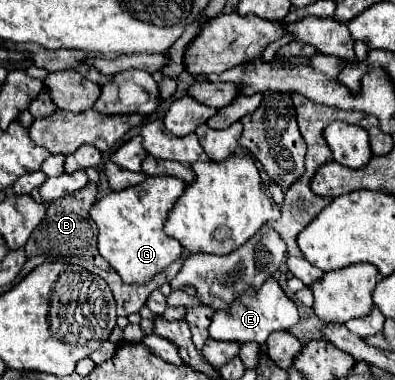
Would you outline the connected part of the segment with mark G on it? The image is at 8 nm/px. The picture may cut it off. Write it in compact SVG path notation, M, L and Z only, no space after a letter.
M168 175L148 177L144 183L140 183L136 187L128 187L124 191L112 191L92 205L90 217L94 219L94 223L98 227L98 251L110 263L110 267L120 275L120 279L124 283L128 283L128 285L148 283L180 257L182 247L180 247L180 243L176 243L176 239L172 239L164 233L164 223L166 223L168 213L172 211L174 203L178 201L178 197L184 193L184 187L186 187L186 183L176 177L168 177Z

